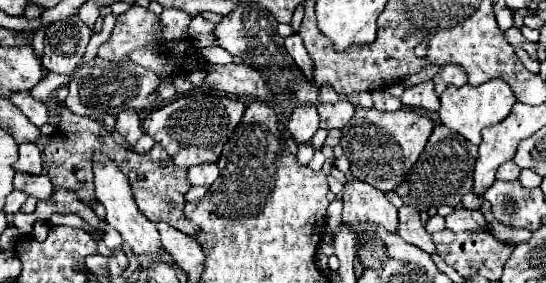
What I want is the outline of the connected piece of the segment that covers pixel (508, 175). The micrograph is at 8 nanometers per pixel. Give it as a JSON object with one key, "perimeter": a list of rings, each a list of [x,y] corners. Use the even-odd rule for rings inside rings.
{"perimeter":[[[513,160],[501,164],[497,170],[497,180],[517,180],[517,176],[519,176],[519,166],[515,166]]]}

